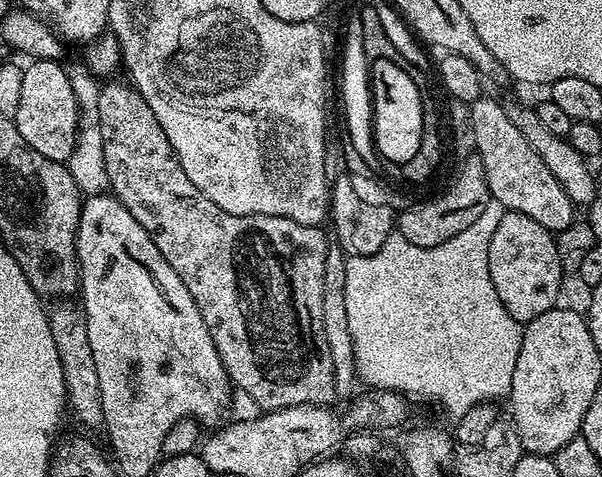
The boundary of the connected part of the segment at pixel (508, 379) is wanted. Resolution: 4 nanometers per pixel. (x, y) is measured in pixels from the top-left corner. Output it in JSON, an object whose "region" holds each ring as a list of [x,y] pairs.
{"region":[[[489,198],[486,209],[482,209],[482,217],[470,225],[470,229],[462,229],[458,237],[450,237],[442,245],[433,247],[419,247],[410,245],[398,233],[393,233],[386,240],[376,253],[369,256],[351,256],[345,261],[346,285],[345,301],[346,314],[350,327],[350,336],[353,337],[354,361],[356,362],[356,374],[361,380],[369,383],[369,388],[376,391],[399,391],[405,397],[417,395],[420,399],[433,399],[436,403],[441,403],[452,417],[459,417],[474,406],[483,404],[485,401],[499,401],[504,395],[507,396],[512,389],[514,381],[514,369],[518,361],[518,349],[524,336],[522,324],[502,305],[498,297],[498,289],[494,289],[494,281],[490,281],[490,265],[488,264],[488,254],[490,253],[490,241],[494,238],[494,229],[498,229],[498,221],[502,221],[505,210],[497,199]]]}

